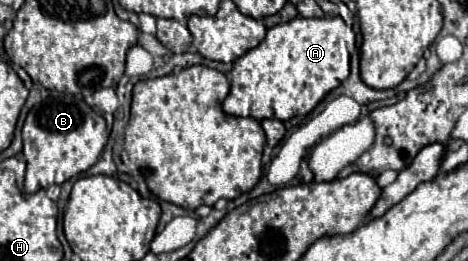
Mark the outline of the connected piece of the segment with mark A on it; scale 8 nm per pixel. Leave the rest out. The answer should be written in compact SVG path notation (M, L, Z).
M340 16L326 18L294 18L286 24L278 24L268 30L266 38L244 56L234 60L232 82L226 100L222 102L222 110L232 116L250 116L256 120L276 118L290 120L294 116L306 116L314 110L314 106L342 80L350 74L350 60L357 51L356 36L351 26L348 26Z

